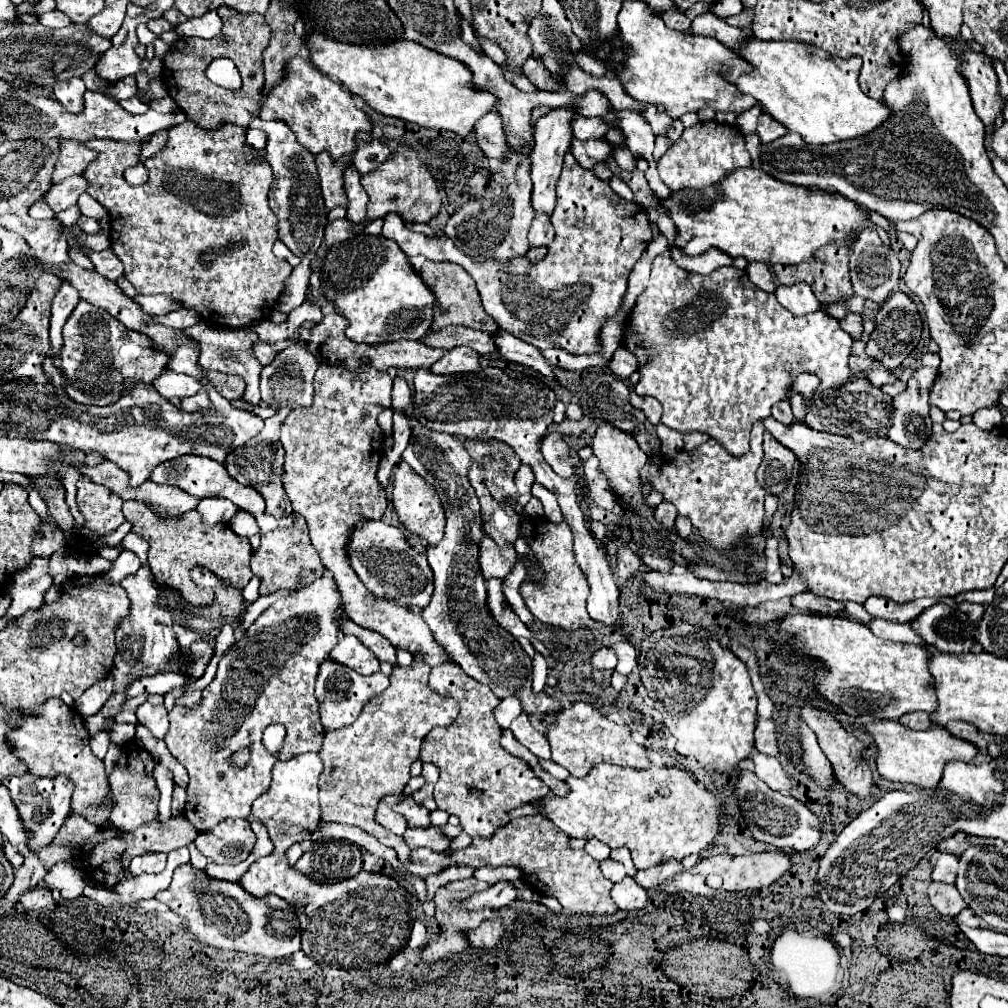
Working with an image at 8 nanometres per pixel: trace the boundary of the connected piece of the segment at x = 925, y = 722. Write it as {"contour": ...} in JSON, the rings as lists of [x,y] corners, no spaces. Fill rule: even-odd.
{"contour":[[[913,711],[913,713],[907,713],[907,715],[903,715],[903,717],[899,719],[899,723],[905,725],[905,727],[909,727],[909,729],[921,729],[921,731],[925,731],[925,729],[931,727],[929,715],[927,715],[925,711]]]}

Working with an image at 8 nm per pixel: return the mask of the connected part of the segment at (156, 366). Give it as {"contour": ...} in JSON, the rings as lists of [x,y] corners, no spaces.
{"contour":[[[81,299],[63,327],[63,349],[59,359],[61,369],[69,375],[69,389],[65,387],[65,393],[73,401],[85,405],[111,405],[119,399],[121,389],[129,393],[135,381],[153,383],[171,355],[153,349],[149,337],[127,329],[109,313]]]}

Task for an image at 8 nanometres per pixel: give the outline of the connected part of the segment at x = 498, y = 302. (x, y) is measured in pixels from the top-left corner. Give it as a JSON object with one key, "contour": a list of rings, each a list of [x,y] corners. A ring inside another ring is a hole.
{"contour":[[[565,153],[563,171],[557,181],[557,205],[551,215],[551,223],[555,227],[555,241],[549,245],[547,257],[537,263],[531,263],[529,259],[515,259],[509,267],[491,261],[475,263],[461,249],[457,249],[449,237],[425,237],[421,233],[411,231],[397,213],[385,215],[383,221],[383,235],[387,239],[397,241],[397,245],[409,257],[423,255],[425,259],[453,261],[461,265],[475,279],[485,311],[497,321],[501,329],[521,339],[527,339],[527,343],[533,343],[535,347],[539,347],[539,351],[559,347],[573,355],[601,353],[601,327],[621,309],[629,273],[643,255],[643,251],[649,247],[651,239],[651,223],[647,219],[647,209],[639,203],[625,201],[623,197],[619,197],[607,181],[599,179],[593,171],[583,169],[571,153]]]}

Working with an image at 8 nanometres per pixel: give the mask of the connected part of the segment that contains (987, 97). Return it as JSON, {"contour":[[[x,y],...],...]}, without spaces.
{"contour":[[[965,51],[965,63],[961,65],[961,73],[969,83],[975,113],[991,131],[997,117],[1003,113],[1003,97],[999,95],[999,79],[991,59],[987,59],[983,53]]]}

